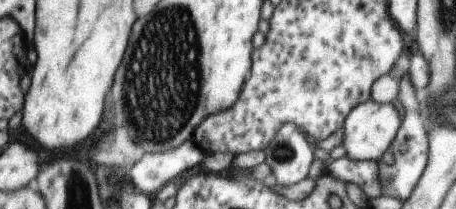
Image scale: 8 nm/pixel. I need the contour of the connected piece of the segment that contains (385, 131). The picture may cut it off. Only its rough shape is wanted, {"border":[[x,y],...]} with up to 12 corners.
{"border":[[368,100],[345,118],[350,160],[376,162],[398,134],[392,104]]}

